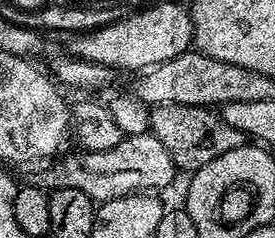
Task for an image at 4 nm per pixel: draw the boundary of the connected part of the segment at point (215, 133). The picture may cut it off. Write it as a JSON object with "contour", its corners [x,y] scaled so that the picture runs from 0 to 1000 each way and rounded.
{"contour":[[[589,433],[560,445],[542,471],[542,550],[593,592],[593,626],[622,643],[633,706],[676,727],[709,723],[753,693],[753,676],[782,676],[782,660],[811,660],[811,643],[840,643],[840,626],[869,626],[898,601],[891,555],[825,525],[785,462],[709,441]]]}

